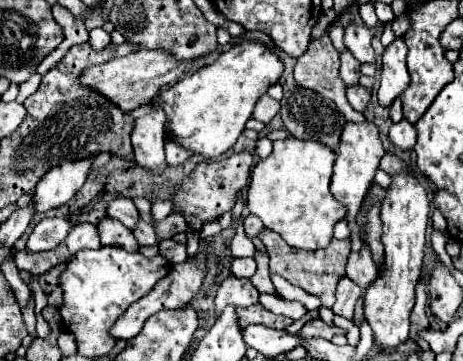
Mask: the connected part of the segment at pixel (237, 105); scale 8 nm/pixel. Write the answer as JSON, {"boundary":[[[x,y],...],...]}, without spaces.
{"boundary":[[[243,41],[229,51],[223,51],[211,65],[205,65],[159,91],[153,103],[165,111],[165,131],[173,141],[189,153],[215,159],[235,145],[245,123],[251,119],[257,99],[279,79],[281,71],[283,63],[269,47],[255,41]]]}

